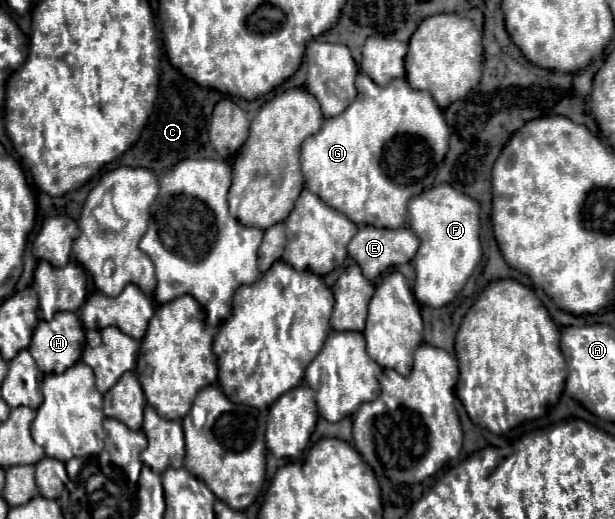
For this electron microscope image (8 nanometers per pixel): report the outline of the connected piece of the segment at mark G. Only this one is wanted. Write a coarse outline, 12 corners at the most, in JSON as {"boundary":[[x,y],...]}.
{"boundary":[[404,78],[302,144],[306,188],[354,224],[400,228],[448,124]]}

